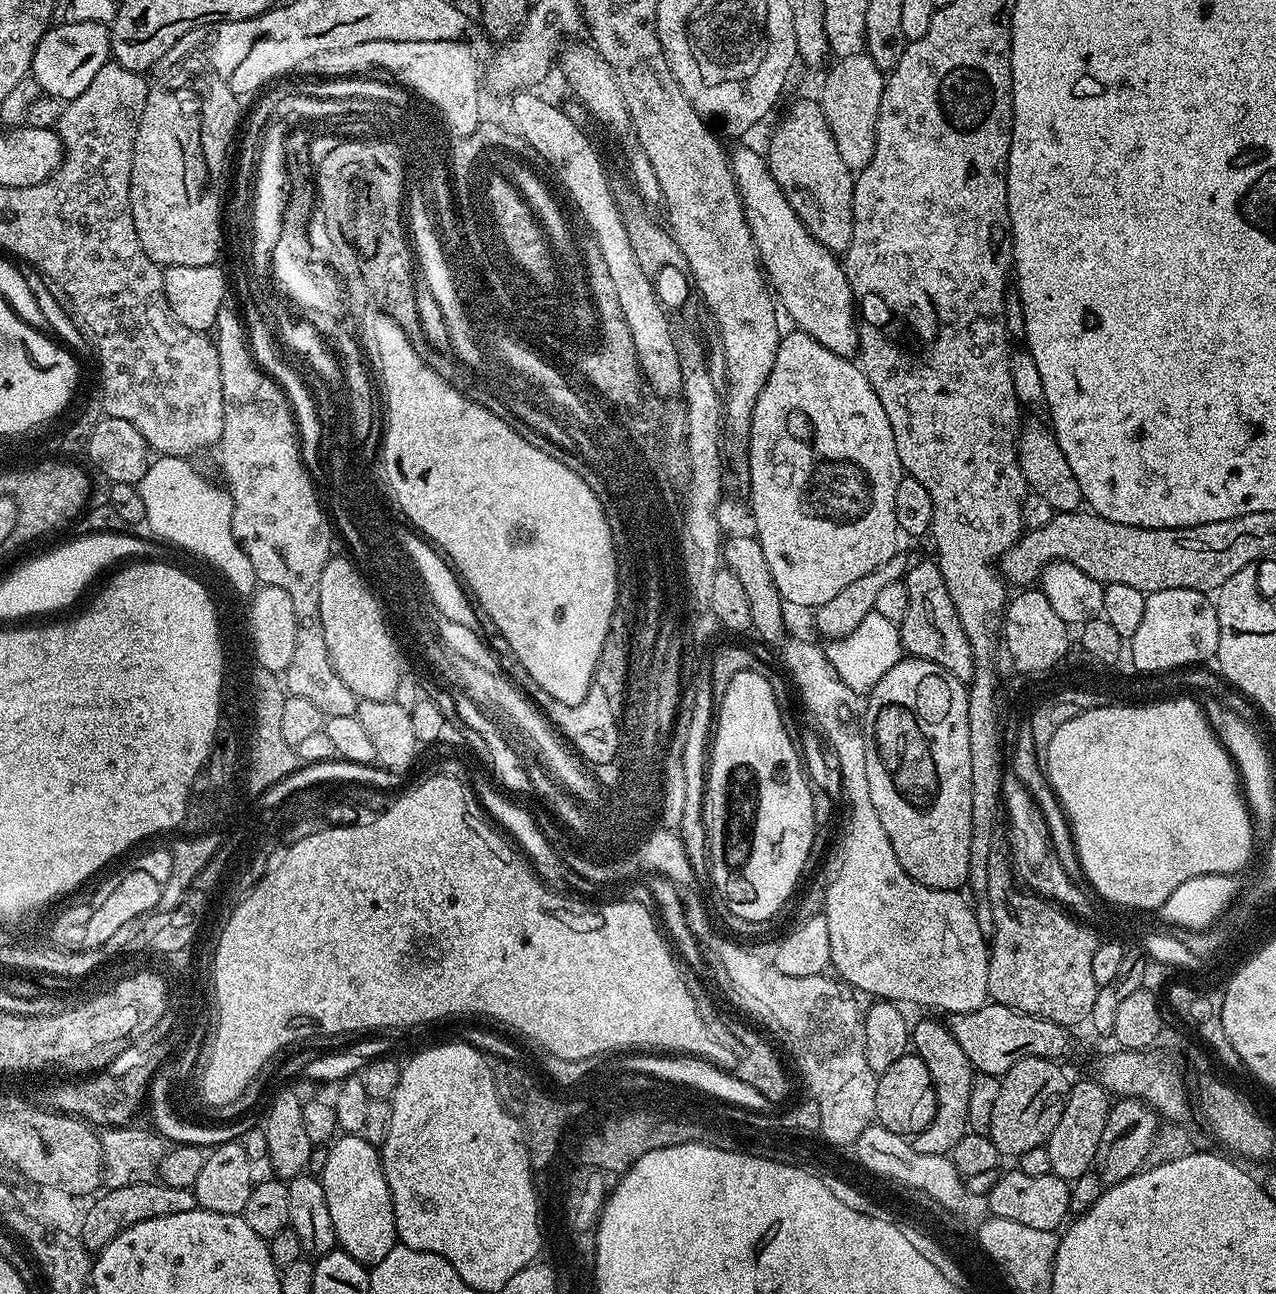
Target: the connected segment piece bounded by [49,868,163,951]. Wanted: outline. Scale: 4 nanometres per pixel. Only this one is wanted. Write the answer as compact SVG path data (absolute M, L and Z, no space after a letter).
M136 868L129 869L129 873L119 880L118 884L109 892L108 896L95 908L92 914L85 917L81 925L73 926L69 915L64 913L59 916L50 930L49 938L56 947L63 945L78 950L92 949L101 946L113 936L125 922L147 915L157 909L163 885L156 882L151 875Z

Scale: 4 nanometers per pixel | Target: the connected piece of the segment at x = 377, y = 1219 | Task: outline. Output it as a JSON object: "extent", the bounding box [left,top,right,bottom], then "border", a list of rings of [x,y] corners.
{"extent":[318,1134,398,1266],"border":[[[360,1134],[337,1135],[331,1141],[326,1168],[318,1179],[326,1190],[326,1206],[330,1206],[337,1245],[359,1264],[371,1266],[382,1262],[398,1241],[394,1206],[377,1145]]]}

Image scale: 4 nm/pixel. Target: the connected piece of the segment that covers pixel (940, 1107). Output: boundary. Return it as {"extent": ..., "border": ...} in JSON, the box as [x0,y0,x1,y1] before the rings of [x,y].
{"extent":[910,1020,974,1156],"border":[[[920,1020],[911,1025],[910,1044],[915,1055],[926,1062],[926,1070],[930,1070],[930,1078],[934,1082],[934,1094],[936,1095],[936,1109],[934,1118],[926,1130],[922,1130],[917,1136],[911,1137],[910,1143],[918,1154],[934,1154],[935,1156],[948,1156],[958,1142],[967,1136],[970,1129],[968,1115],[970,1114],[970,1086],[974,1069],[970,1058],[966,1058],[966,1050],[958,1046],[958,1038],[948,1029],[947,1023],[940,1020]]]}

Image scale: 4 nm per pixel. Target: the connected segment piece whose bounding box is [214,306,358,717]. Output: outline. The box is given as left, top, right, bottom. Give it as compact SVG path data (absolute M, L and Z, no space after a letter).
M225 306L218 310L214 329L214 343L218 352L218 363L221 366L222 398L224 399L224 429L220 435L220 468L224 471L226 491L232 497L232 529L234 538L240 543L244 553L254 566L257 581L264 586L278 586L290 594L294 602L296 619L296 641L294 658L290 658L288 671L283 673L282 680L287 691L298 698L306 698L318 706L325 717L355 716L358 698L334 670L330 662L330 650L326 650L326 634L322 634L322 614L320 613L320 595L318 586L322 582L322 570L331 559L328 548L328 530L320 514L317 503L320 500L317 485L314 483L308 467L296 464L300 455L300 441L296 435L296 420L288 407L288 399L279 384L257 364L246 335L246 325L241 313Z

